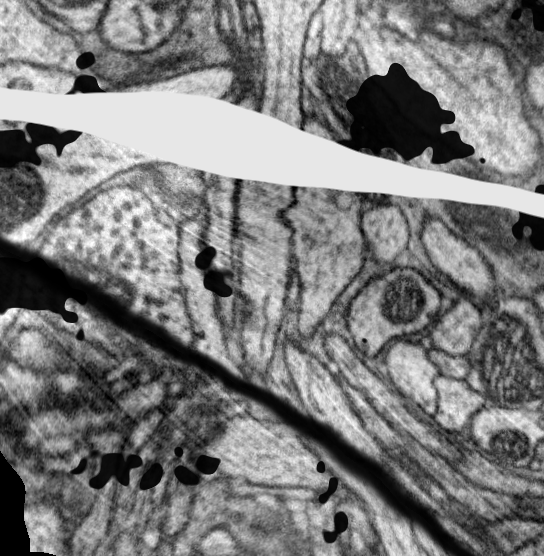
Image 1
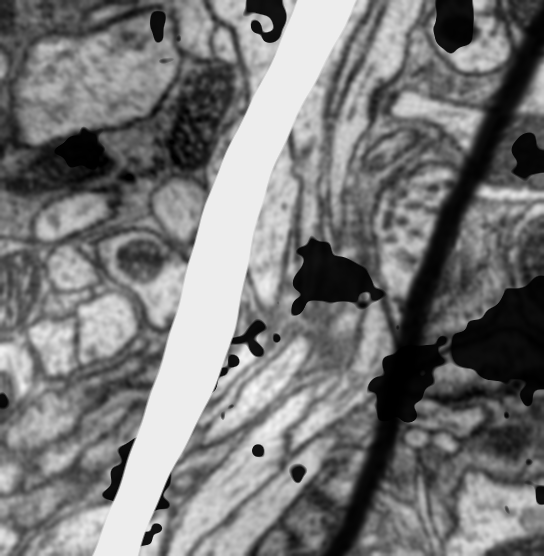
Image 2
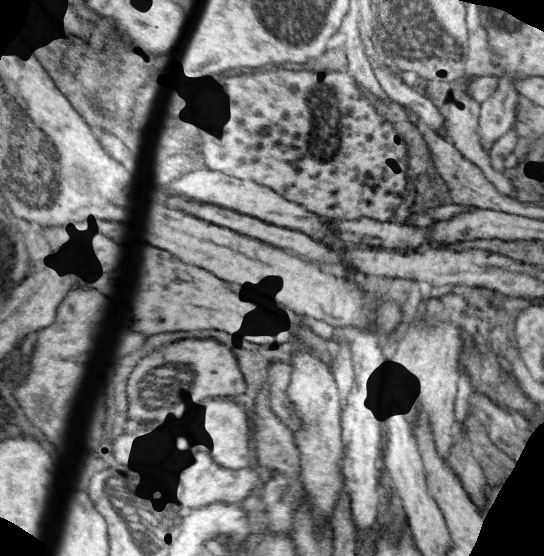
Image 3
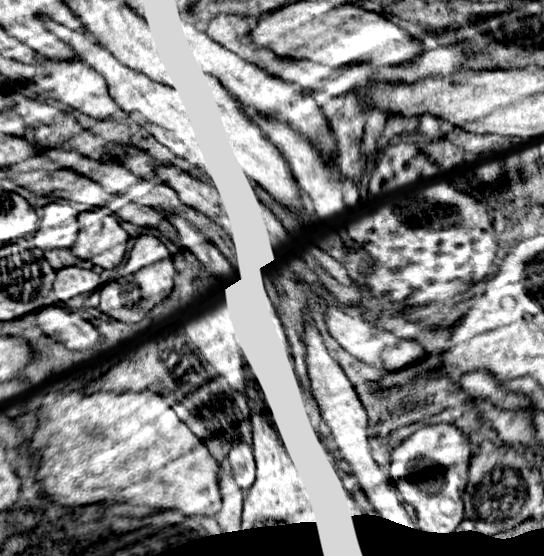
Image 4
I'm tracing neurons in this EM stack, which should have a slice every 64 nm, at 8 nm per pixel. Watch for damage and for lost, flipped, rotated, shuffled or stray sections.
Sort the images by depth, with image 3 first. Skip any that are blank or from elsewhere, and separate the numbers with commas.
3, 1, 2, 4

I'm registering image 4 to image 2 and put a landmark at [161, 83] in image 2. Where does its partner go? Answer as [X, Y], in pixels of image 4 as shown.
[175, 424]

